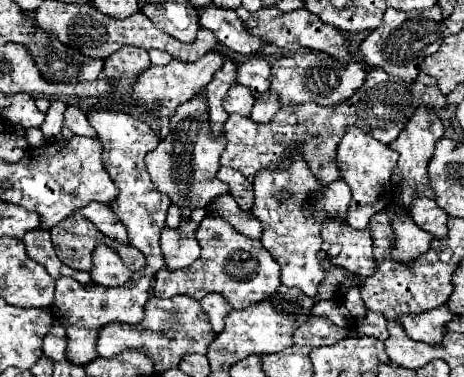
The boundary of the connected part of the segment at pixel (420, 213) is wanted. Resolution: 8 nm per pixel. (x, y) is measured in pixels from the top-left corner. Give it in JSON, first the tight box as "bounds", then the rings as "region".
{"bounds":[409,196,447,238],"region":[[[419,196],[409,210],[411,218],[419,228],[429,232],[435,238],[443,238],[447,234],[447,214],[427,196]]]}

